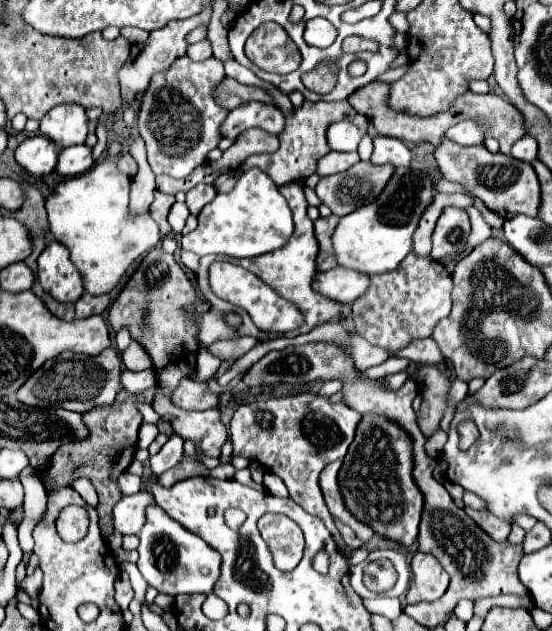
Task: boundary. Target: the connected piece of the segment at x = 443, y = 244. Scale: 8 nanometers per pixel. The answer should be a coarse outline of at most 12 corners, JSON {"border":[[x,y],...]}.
{"border":[[447,207],[433,231],[431,257],[463,255],[469,215]]}

